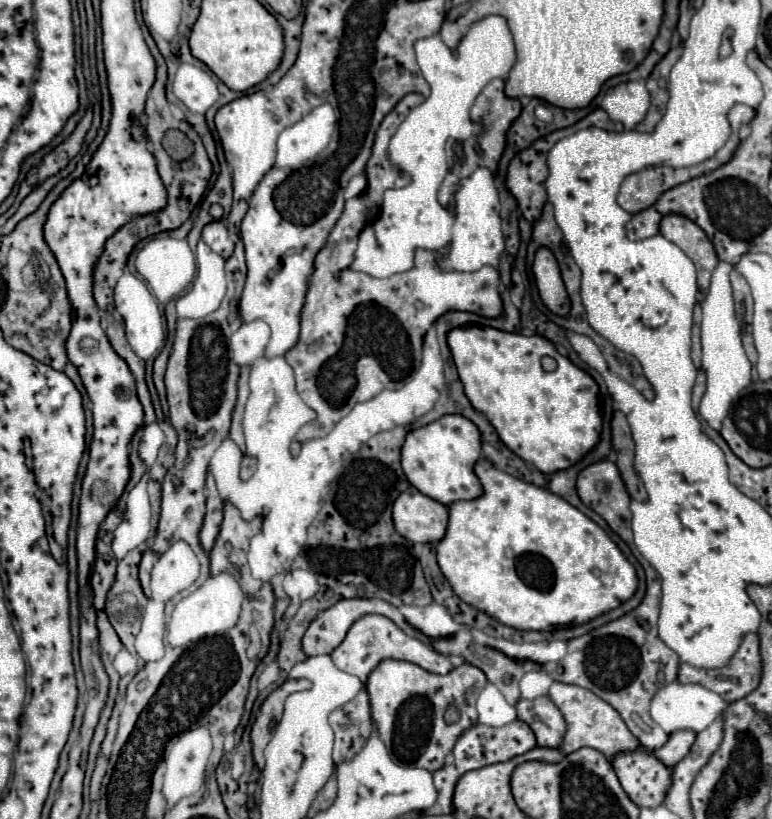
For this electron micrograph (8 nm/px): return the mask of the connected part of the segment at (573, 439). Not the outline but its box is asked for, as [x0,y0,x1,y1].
[448,326,602,474]

